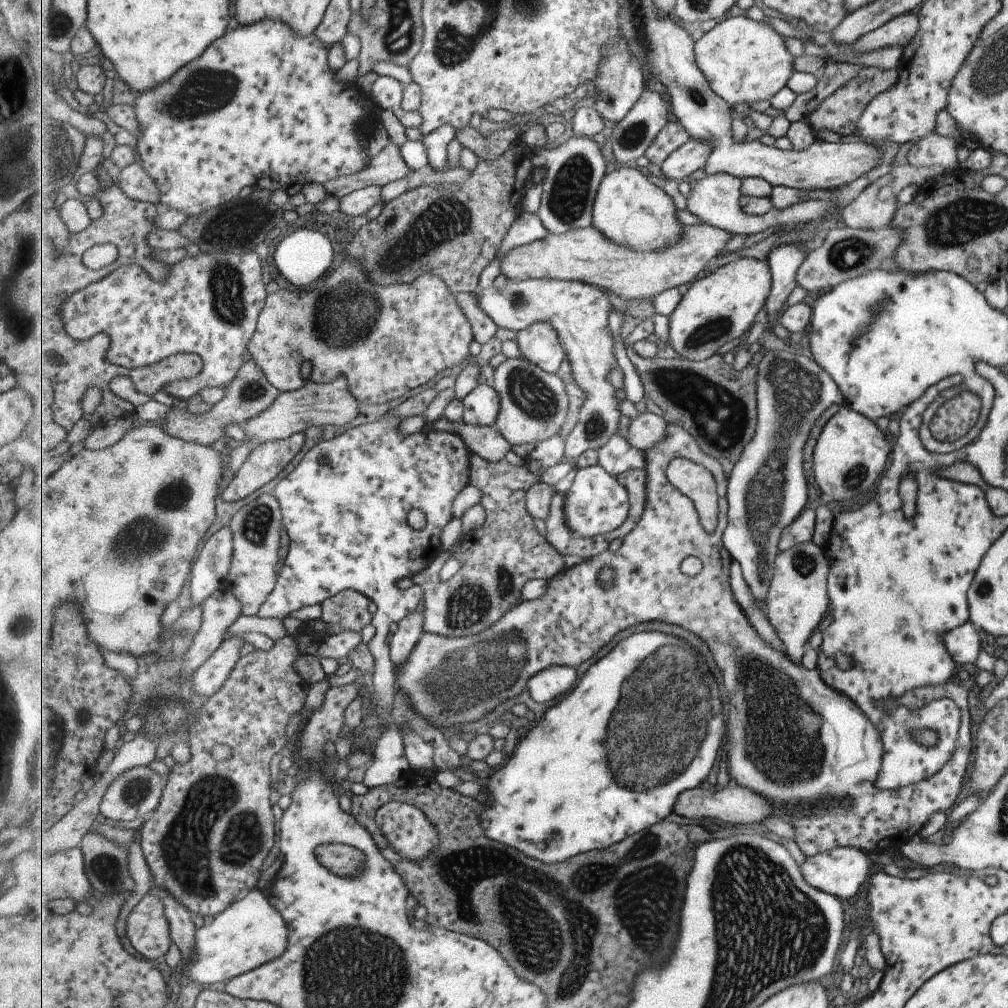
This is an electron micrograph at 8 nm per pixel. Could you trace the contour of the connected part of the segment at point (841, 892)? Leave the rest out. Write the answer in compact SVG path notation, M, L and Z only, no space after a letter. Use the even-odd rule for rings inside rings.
M835 847L825 853L817 853L808 856L801 865L801 874L812 887L839 898L851 900L851 896L857 892L857 888L867 880L871 872L876 869L864 856L865 852L859 852L855 847Z

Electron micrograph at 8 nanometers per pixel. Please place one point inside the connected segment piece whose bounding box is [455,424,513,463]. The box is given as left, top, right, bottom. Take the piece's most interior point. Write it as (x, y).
(488, 442)

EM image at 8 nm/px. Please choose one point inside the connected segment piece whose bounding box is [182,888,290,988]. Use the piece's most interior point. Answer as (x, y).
(251, 933)

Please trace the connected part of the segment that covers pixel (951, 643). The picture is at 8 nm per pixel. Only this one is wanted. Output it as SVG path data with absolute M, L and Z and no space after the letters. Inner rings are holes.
M969 622L963 623L959 628L951 630L951 634L943 634L943 646L951 657L955 666L971 662L974 664L979 650L977 629Z

